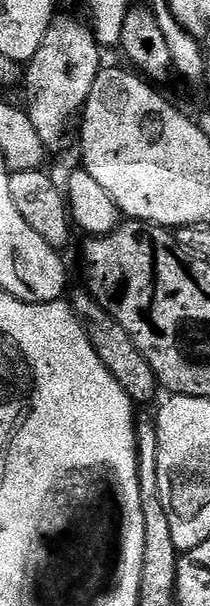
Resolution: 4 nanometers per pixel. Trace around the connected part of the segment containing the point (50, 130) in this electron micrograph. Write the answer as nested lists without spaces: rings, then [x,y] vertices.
[[[57,16],[46,33],[46,39],[42,39],[42,47],[32,56],[26,65],[26,81],[28,77],[28,105],[26,112],[30,123],[34,123],[34,131],[38,131],[38,139],[42,139],[45,150],[60,151],[65,148],[64,140],[68,132],[73,131],[78,118],[84,112],[84,104],[88,101],[90,91],[98,79],[102,62],[100,62],[102,47],[96,41],[96,34],[91,28],[88,29],[76,17]]]

